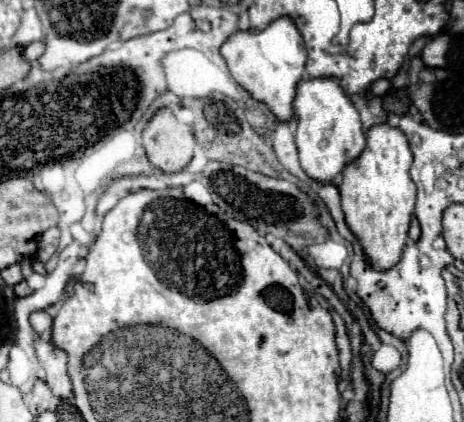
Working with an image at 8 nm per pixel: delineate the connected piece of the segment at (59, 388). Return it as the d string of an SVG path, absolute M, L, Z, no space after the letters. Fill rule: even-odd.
M38 341L36 355L46 371L46 383L56 397L70 399L72 397L72 383L66 373L66 359L68 355L52 345L52 341Z

